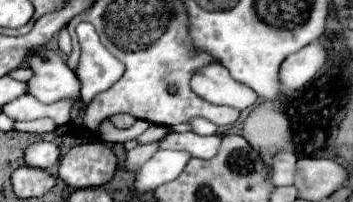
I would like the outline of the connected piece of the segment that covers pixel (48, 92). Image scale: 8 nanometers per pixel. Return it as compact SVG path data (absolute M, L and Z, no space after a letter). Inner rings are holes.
M44 47L36 49L30 55L28 67L34 71L34 77L28 81L30 95L42 103L72 99L72 119L76 119L84 107L76 73L70 71L54 51L48 51Z

